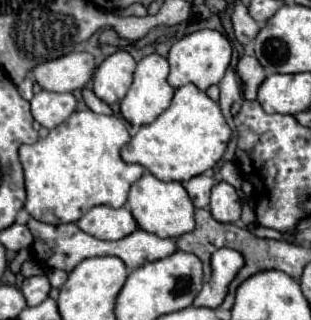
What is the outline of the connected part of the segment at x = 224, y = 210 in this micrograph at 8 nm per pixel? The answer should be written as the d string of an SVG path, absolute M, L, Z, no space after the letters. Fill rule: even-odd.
M217 182L211 190L209 210L219 222L235 222L241 216L241 202L237 190L227 182Z

